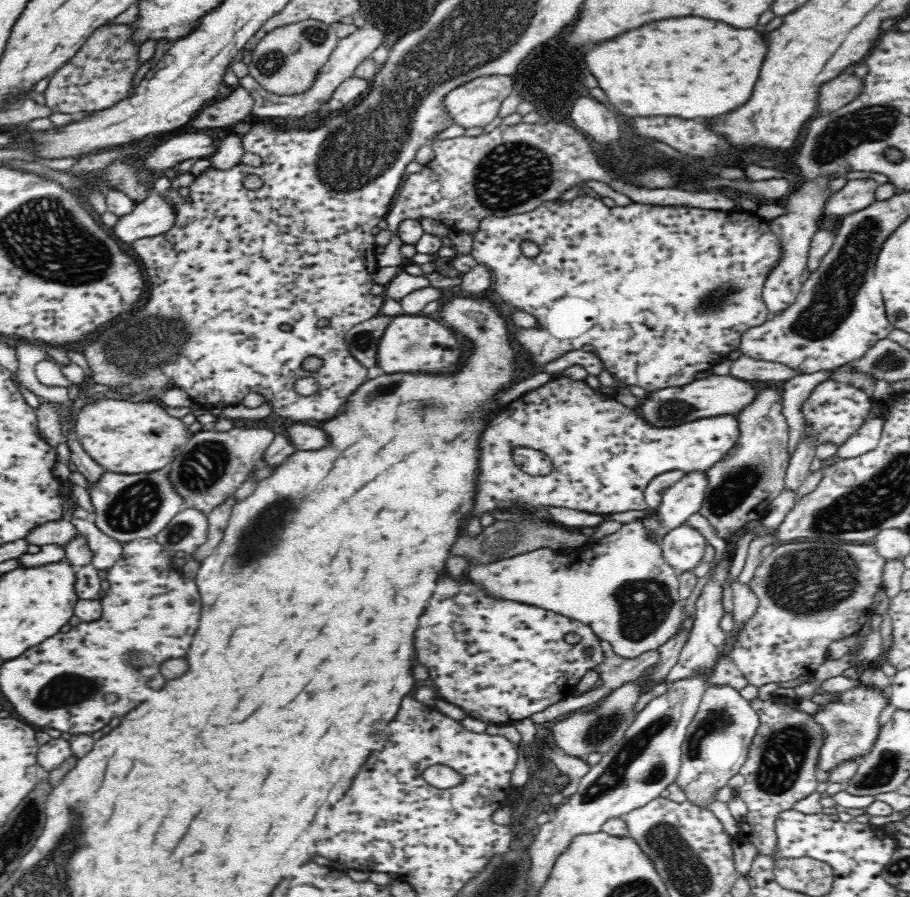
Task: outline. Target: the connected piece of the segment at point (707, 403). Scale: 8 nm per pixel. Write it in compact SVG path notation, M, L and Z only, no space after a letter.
M711 375L702 379L694 379L690 384L681 387L664 387L649 392L640 402L637 410L644 421L660 428L675 427L679 424L716 416L738 416L744 408L750 406L757 397L757 390L748 381L730 375Z

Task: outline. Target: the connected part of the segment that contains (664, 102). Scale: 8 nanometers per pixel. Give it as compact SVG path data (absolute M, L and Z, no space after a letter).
M698 16L670 18L644 24L632 32L606 40L586 52L586 66L600 82L610 102L628 116L680 116L680 118L716 118L748 100L760 74L768 48L756 30L740 30L728 24Z

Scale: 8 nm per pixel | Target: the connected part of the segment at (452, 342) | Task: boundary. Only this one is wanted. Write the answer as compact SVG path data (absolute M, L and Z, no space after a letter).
M425 314L396 315L385 328L376 352L376 365L384 372L444 372L462 358L462 342L440 321Z

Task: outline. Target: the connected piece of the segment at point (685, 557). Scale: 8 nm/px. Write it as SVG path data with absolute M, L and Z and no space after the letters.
M681 524L660 540L664 561L676 572L693 571L703 560L706 539L698 529Z

